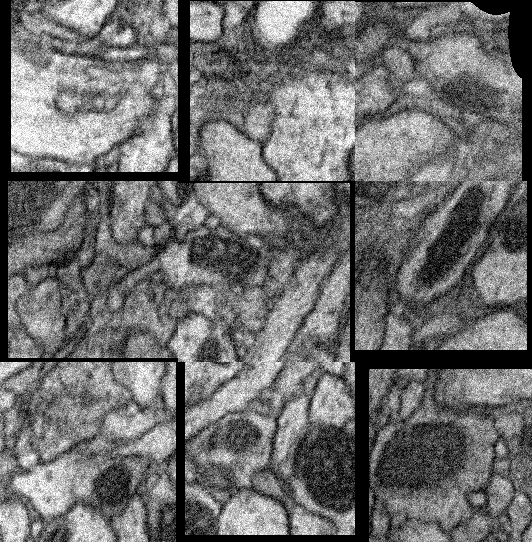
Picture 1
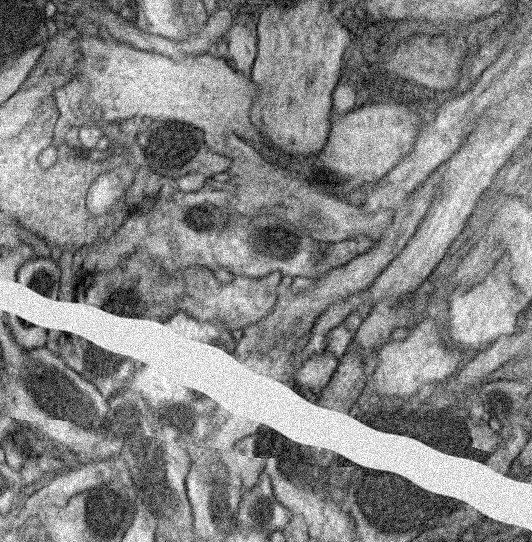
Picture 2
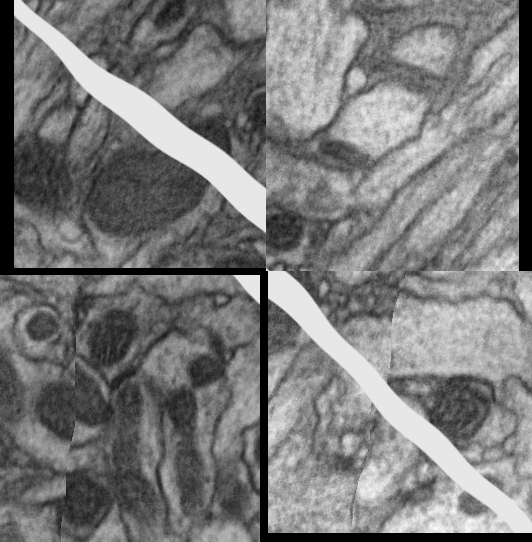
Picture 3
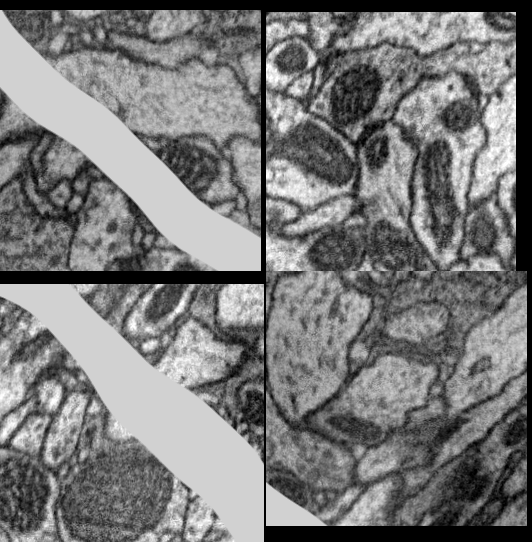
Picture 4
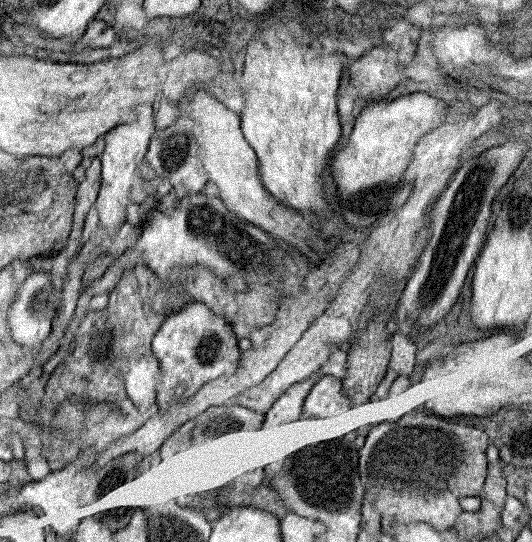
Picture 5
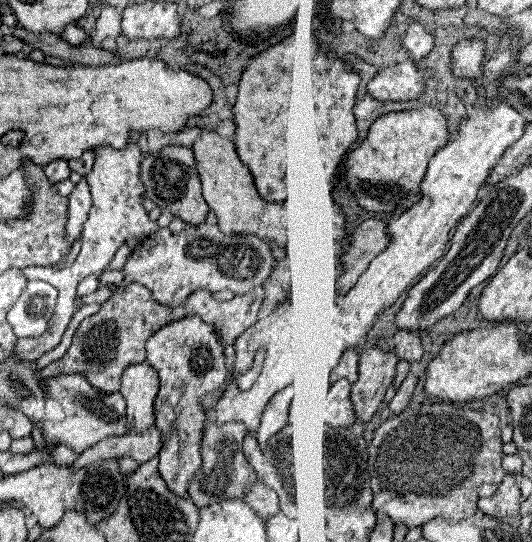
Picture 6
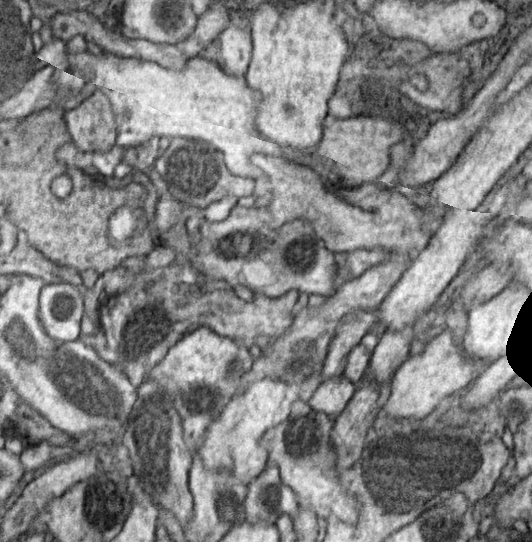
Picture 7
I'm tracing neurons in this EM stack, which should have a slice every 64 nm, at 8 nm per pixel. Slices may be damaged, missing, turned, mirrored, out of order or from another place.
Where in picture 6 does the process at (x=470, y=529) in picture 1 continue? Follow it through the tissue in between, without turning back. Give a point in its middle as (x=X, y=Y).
(x=507, y=502)

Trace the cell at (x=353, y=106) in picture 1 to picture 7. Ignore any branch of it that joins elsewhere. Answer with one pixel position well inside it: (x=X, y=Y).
(x=297, y=51)

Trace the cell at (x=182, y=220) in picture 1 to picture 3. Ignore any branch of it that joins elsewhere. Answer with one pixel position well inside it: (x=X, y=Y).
(x=462, y=418)

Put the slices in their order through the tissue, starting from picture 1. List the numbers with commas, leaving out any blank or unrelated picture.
1, 5, 6, 4, 3, 2, 7

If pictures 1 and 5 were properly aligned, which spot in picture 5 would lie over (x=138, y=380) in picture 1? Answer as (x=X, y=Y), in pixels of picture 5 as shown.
(x=133, y=379)

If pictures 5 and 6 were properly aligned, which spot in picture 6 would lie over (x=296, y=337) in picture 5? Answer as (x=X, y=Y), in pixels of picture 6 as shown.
(x=274, y=340)

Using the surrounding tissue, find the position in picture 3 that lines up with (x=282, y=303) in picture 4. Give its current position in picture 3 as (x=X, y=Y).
(x=275, y=35)

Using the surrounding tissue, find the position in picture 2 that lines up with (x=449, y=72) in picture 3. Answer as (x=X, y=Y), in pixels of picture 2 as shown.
(x=440, y=81)

